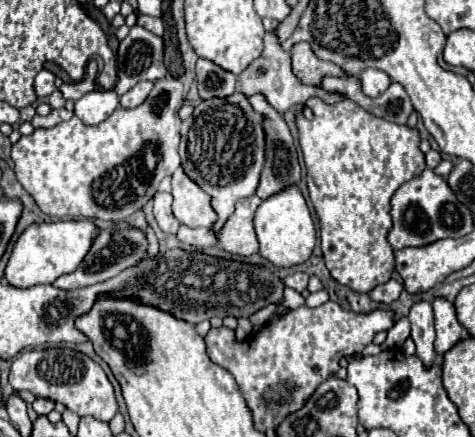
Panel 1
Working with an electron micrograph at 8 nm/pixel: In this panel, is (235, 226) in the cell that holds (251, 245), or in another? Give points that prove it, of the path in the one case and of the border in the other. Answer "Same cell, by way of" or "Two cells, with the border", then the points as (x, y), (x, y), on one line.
Same cell, by way of (245, 236)

